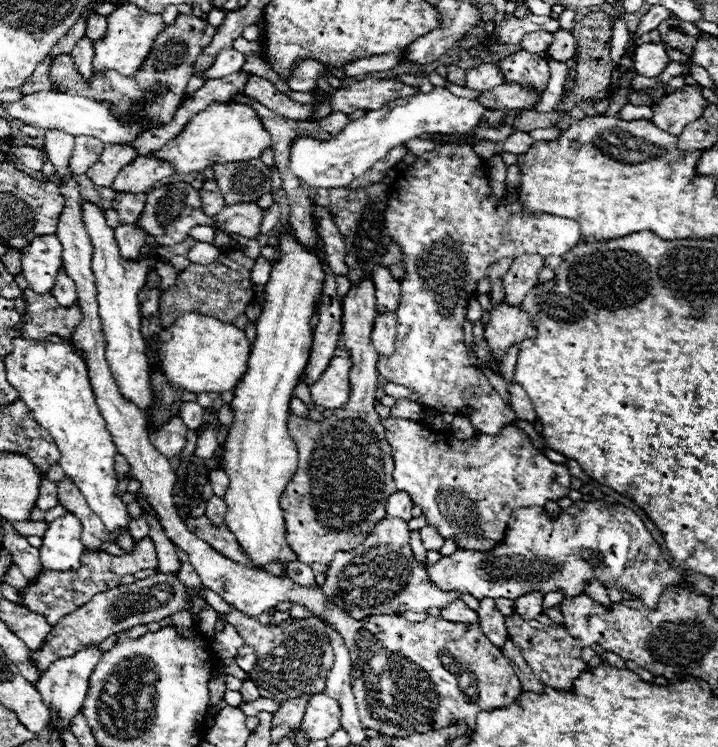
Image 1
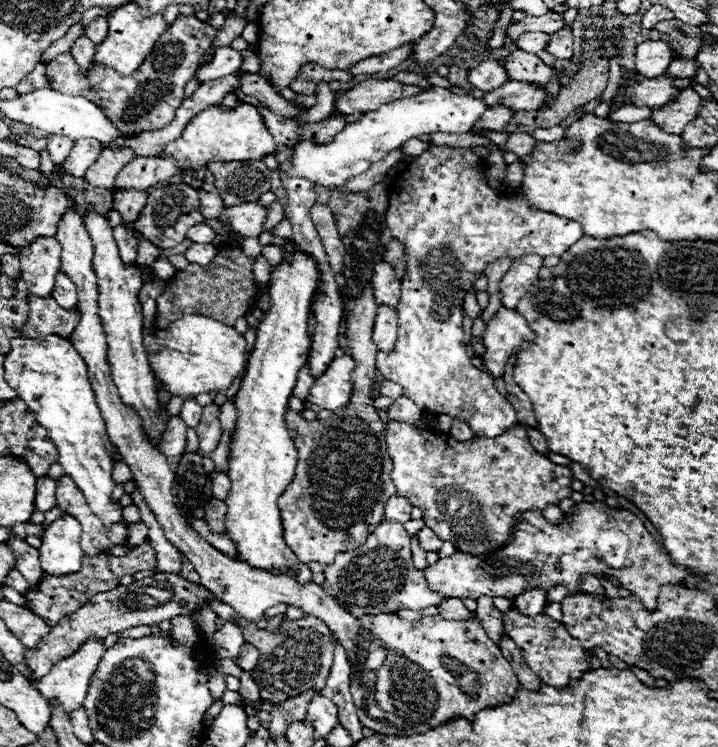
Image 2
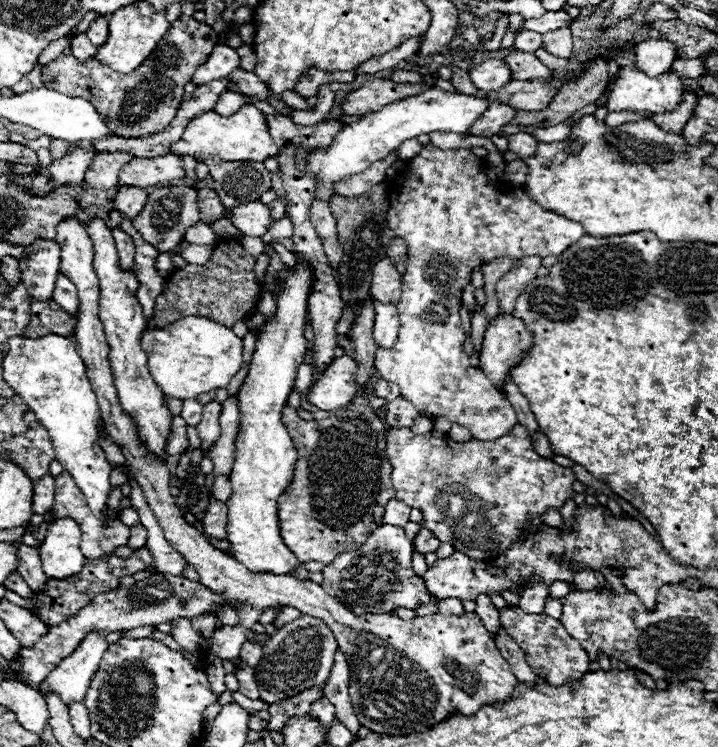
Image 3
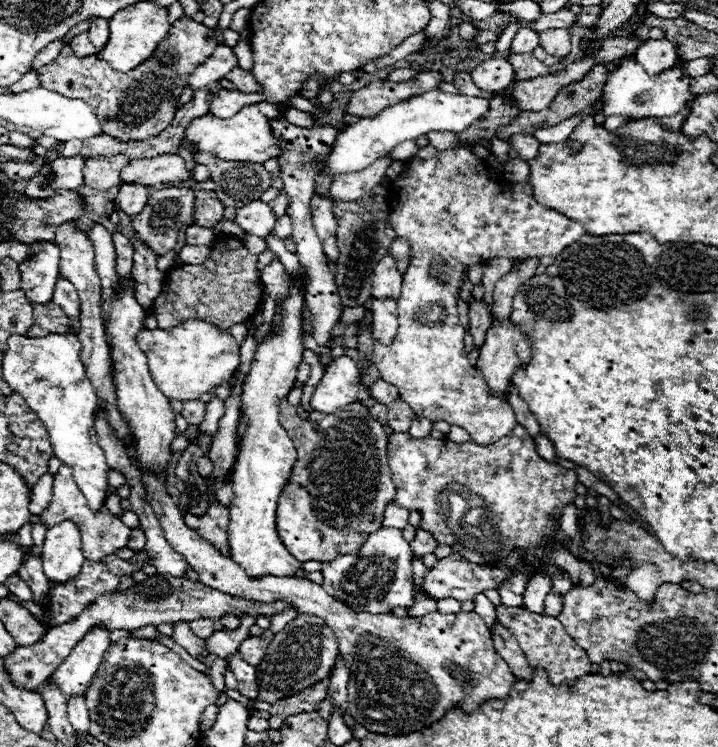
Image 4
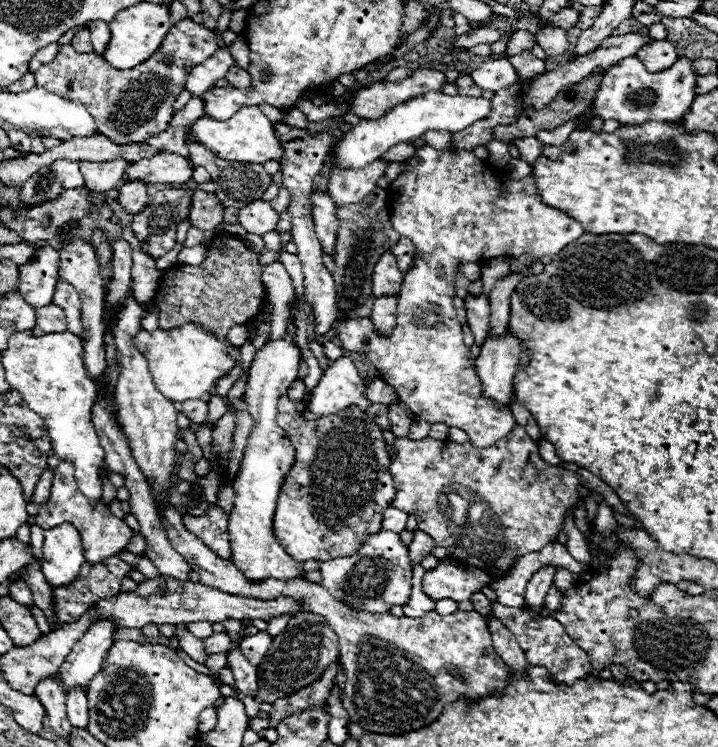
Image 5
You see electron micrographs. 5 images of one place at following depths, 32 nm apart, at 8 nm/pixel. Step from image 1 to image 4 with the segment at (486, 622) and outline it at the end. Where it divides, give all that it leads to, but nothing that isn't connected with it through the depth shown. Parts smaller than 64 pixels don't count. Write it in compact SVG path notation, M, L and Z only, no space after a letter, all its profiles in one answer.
M476 594L476 598L472 600L474 602L474 612L480 614L486 622L486 626L490 628L494 622L496 622L496 610L494 610L494 604L484 596L484 594Z

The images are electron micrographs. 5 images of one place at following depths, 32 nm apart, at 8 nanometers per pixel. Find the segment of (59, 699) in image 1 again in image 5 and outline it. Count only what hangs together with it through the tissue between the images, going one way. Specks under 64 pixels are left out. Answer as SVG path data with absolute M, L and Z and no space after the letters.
M100 618L100 622L92 622L88 634L84 634L80 642L76 642L72 654L68 654L68 658L58 670L66 692L72 686L88 686L96 672L100 672L104 658L114 644L116 630L118 628L114 626L112 618Z

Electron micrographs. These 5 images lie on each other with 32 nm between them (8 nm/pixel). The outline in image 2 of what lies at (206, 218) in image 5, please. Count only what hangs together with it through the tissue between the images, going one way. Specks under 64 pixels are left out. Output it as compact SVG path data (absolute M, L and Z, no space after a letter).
M204 184L200 190L200 212L204 214L204 220L216 220L220 218L224 210L224 202L218 194L218 190L212 184Z

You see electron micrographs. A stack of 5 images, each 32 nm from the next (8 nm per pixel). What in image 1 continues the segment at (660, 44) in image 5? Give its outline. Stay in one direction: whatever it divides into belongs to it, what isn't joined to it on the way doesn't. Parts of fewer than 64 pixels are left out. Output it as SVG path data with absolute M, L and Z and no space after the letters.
M644 42L636 48L634 68L638 74L656 78L664 72L668 64L670 64L670 58L668 58L664 42Z

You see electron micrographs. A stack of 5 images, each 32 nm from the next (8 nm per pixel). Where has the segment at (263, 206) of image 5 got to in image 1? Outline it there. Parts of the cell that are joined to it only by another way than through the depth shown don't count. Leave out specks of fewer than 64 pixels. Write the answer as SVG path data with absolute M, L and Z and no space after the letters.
M256 202L224 206L224 210L214 216L218 226L226 234L230 234L230 236L240 234L244 238L256 238L260 234L262 218L264 218L264 210L258 208Z

